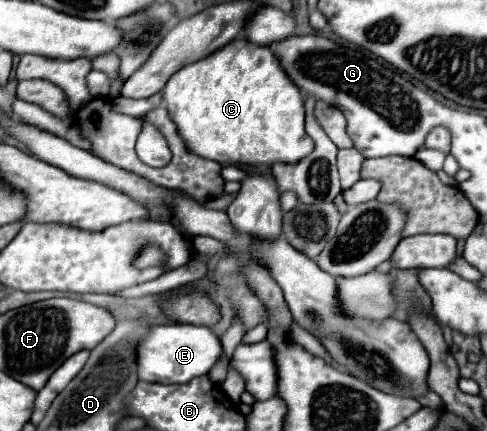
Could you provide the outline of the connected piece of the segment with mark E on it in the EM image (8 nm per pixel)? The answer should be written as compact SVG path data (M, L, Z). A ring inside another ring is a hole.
M191 324L153 326L137 352L139 380L159 384L185 384L197 376L209 374L209 370L219 362L221 356L221 340L209 328Z

